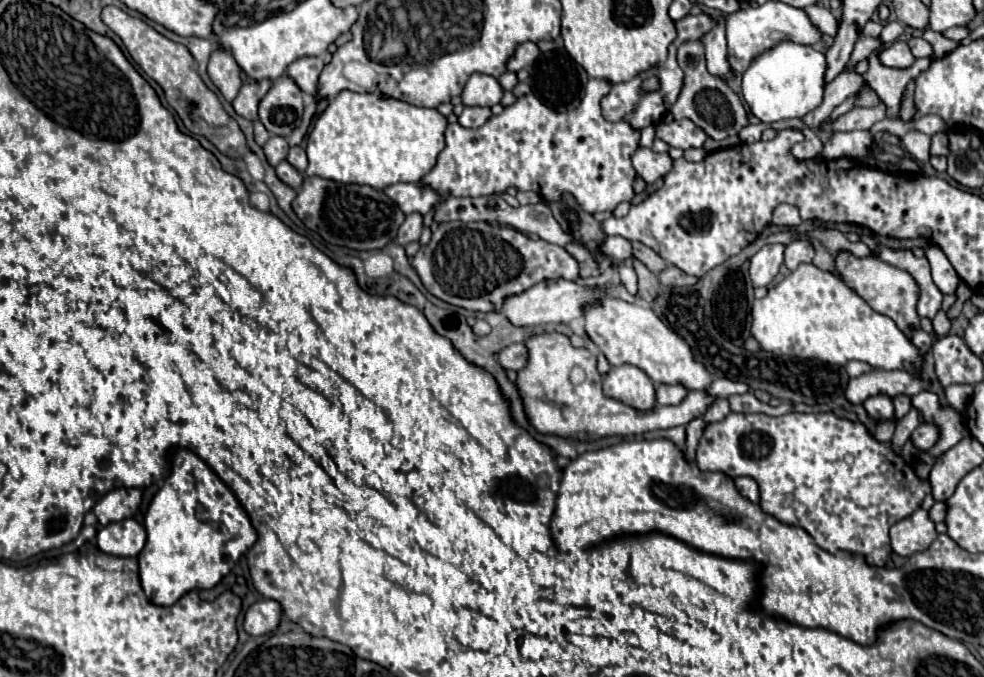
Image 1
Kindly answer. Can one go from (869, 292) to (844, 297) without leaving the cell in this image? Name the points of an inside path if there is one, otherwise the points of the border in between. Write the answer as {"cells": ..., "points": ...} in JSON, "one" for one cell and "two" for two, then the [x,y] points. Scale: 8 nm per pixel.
{"cells":"two","points":[[834,273],[842,279],[842,282],[850,290],[858,294],[872,310],[894,320],[896,326],[906,335],[906,338],[911,339]]}

